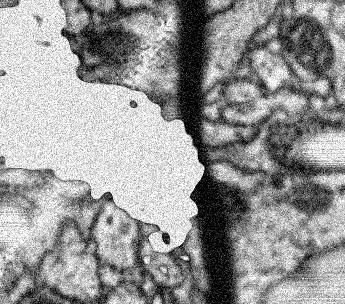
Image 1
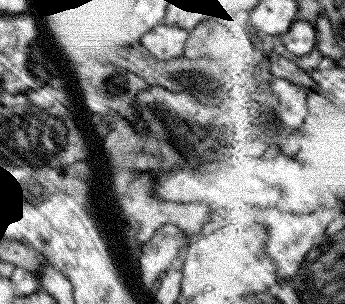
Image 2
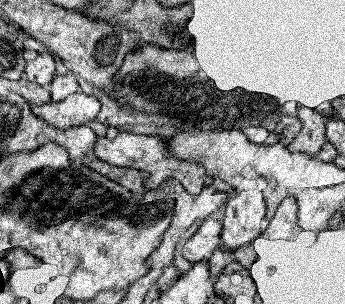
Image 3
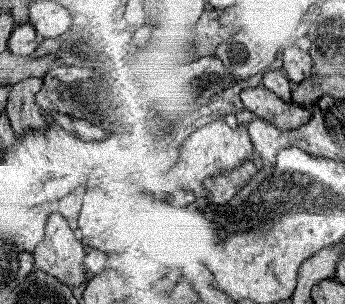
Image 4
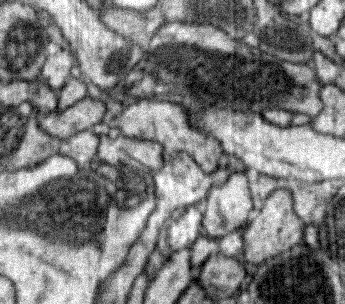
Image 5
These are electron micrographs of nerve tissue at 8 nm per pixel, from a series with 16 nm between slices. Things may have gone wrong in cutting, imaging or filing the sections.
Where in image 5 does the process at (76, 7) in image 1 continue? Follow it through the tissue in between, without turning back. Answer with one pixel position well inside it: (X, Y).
(326, 18)

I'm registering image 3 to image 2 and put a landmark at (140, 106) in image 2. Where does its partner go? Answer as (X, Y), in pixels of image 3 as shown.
(123, 80)

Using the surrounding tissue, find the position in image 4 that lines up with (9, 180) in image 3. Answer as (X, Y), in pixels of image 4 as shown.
(331, 181)

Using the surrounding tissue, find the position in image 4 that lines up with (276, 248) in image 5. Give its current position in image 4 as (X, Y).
(57, 271)

